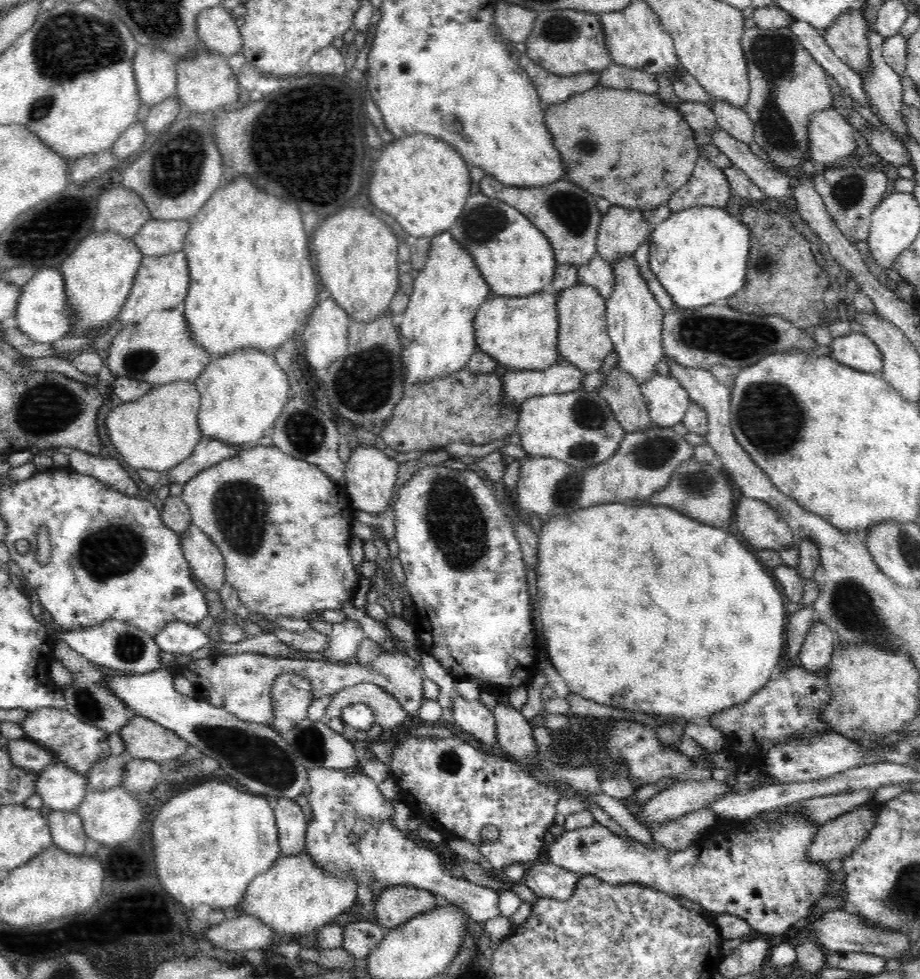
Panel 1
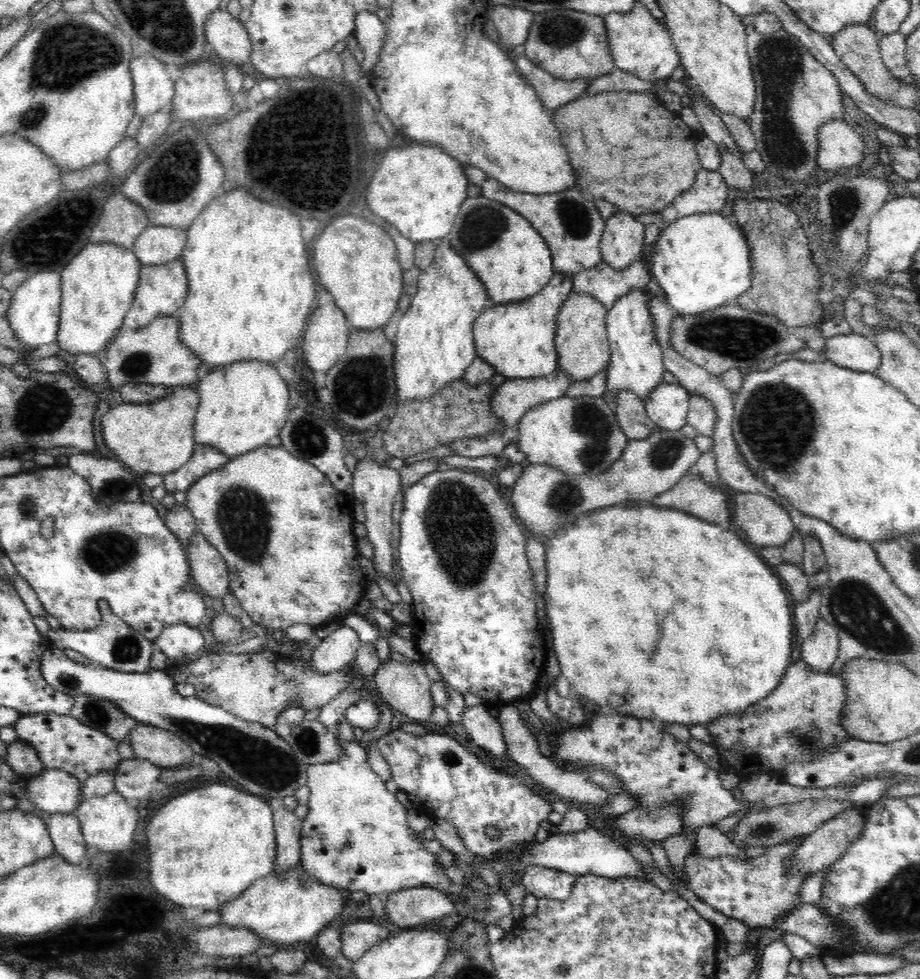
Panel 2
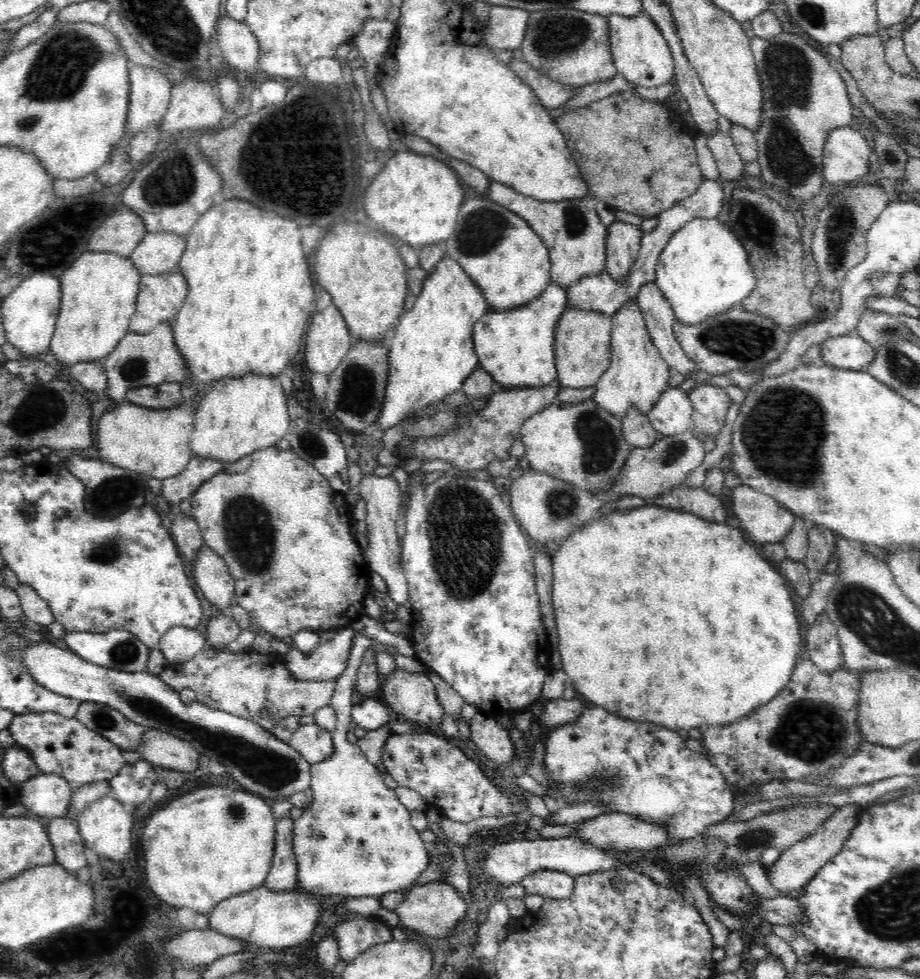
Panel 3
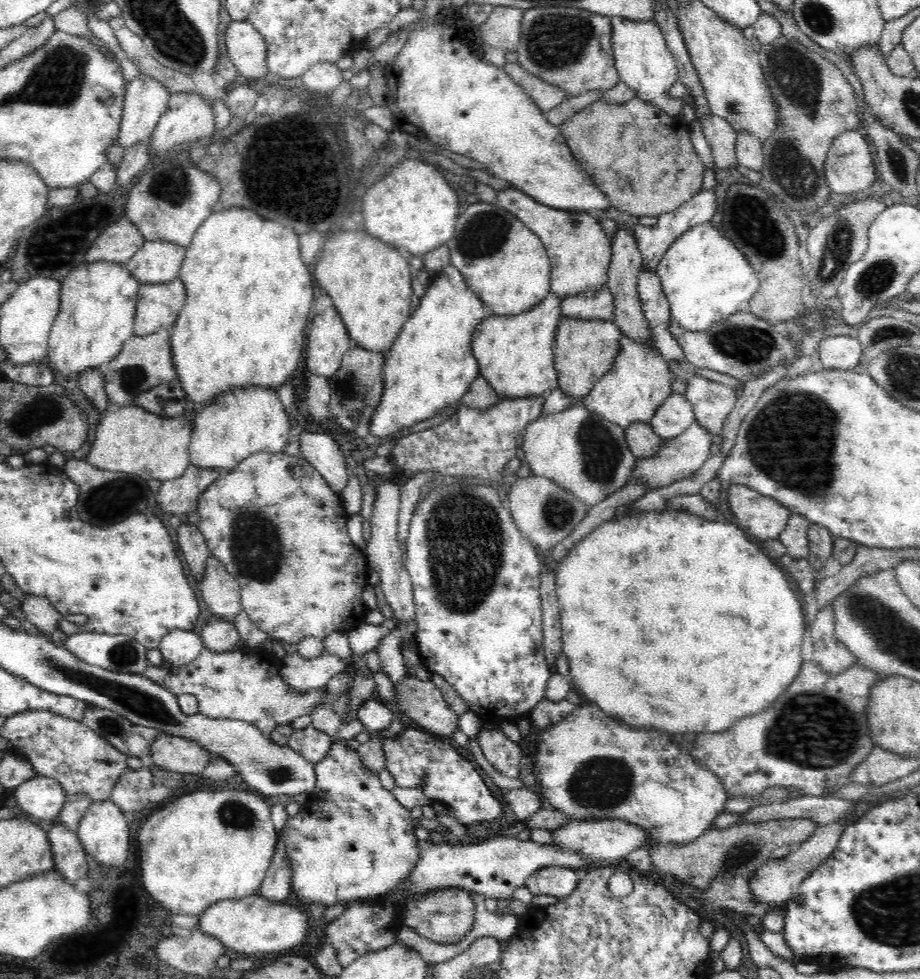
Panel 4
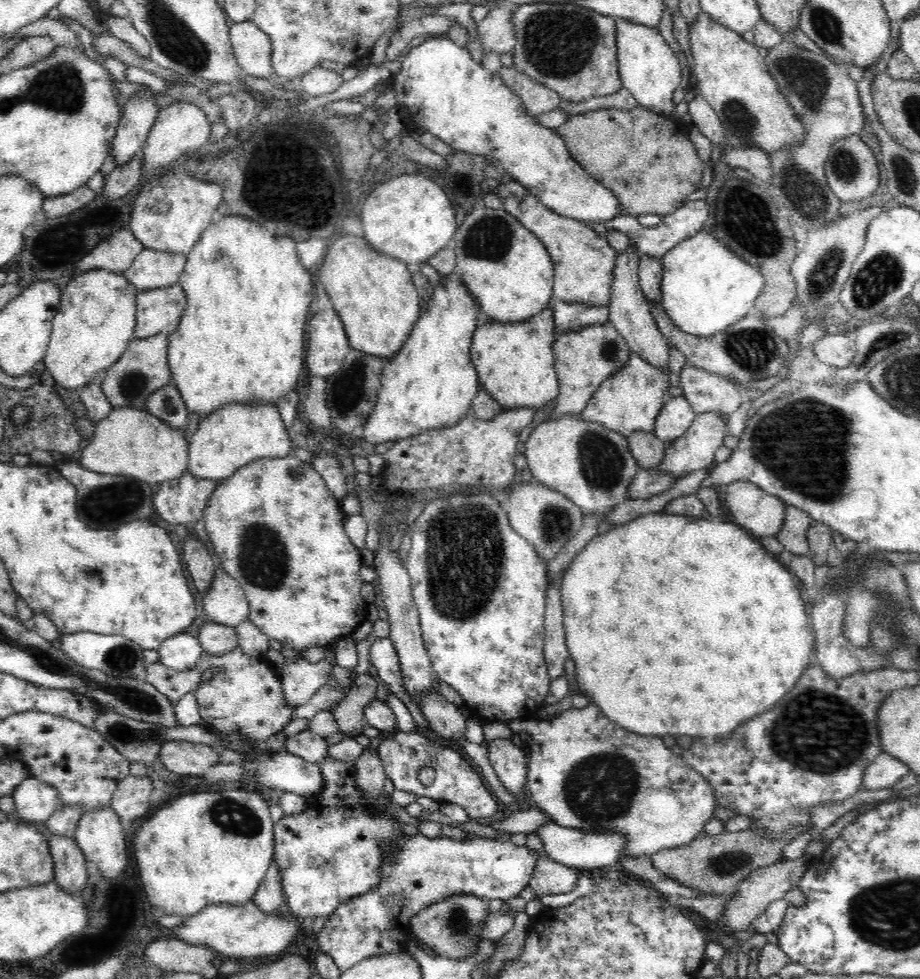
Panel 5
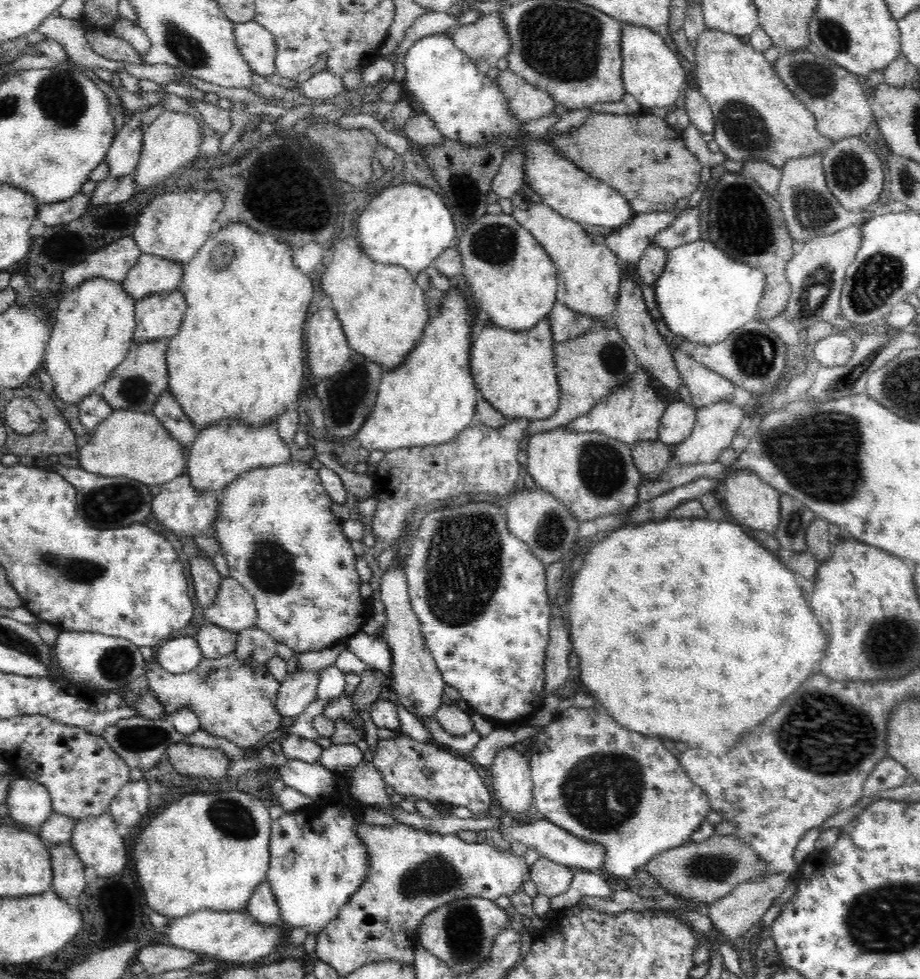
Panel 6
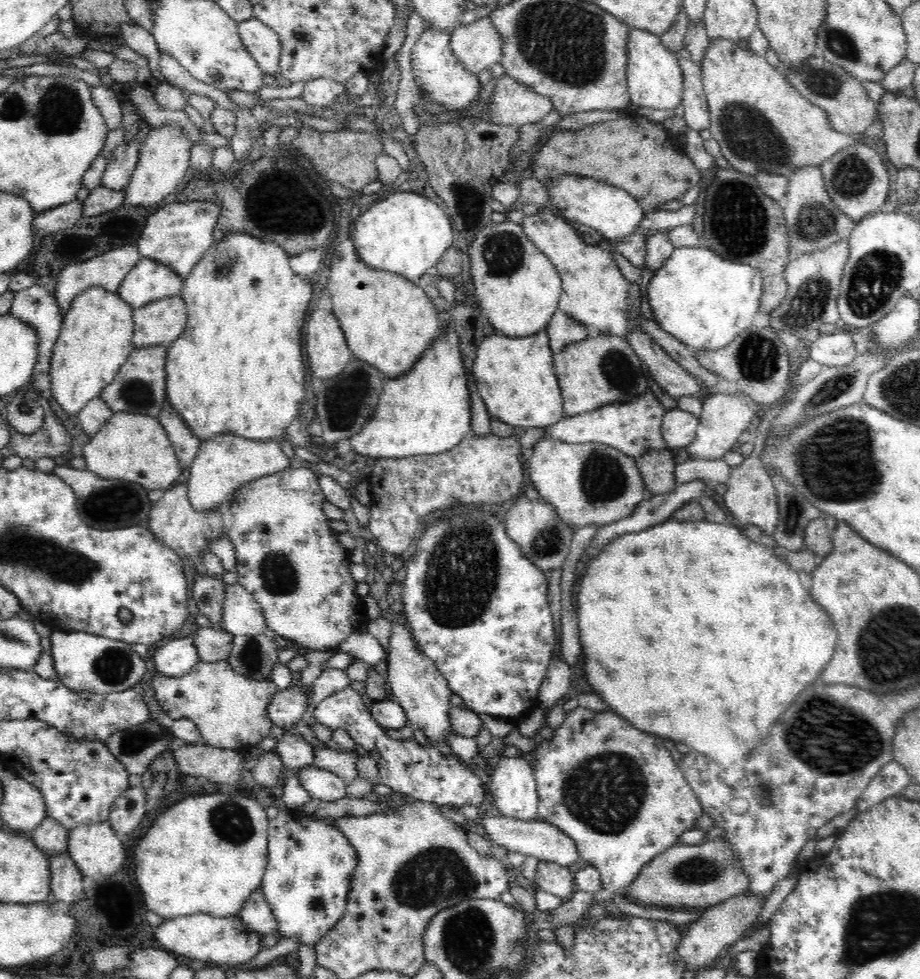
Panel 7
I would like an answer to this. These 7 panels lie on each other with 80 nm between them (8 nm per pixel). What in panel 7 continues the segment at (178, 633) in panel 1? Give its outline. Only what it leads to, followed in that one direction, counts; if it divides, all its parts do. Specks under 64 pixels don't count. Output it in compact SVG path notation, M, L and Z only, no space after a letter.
M192 635L168 641L153 656L155 672L164 676L182 676L192 670L200 659Z

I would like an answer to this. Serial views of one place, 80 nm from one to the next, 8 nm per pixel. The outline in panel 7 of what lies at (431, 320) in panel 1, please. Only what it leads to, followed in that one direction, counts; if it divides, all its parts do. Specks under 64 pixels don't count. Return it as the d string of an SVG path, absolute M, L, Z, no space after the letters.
M451 320L448 328L426 348L422 358L398 378L388 378L382 384L381 396L371 419L366 422L364 428L350 438L351 450L356 454L368 456L370 460L380 458L412 458L426 454L440 454L446 450L452 450L456 444L462 442L462 438L471 430L470 391L466 369L460 352L460 339L453 328Z

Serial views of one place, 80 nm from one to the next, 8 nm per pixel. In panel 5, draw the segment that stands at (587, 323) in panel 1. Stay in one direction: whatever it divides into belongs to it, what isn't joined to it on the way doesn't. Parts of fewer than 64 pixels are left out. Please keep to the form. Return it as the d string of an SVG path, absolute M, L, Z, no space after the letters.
M610 322L592 324L560 334L555 338L553 353L559 393L556 406L545 422L562 418L566 414L581 414L605 380L618 374L628 364L631 354L625 338L618 334L617 329Z

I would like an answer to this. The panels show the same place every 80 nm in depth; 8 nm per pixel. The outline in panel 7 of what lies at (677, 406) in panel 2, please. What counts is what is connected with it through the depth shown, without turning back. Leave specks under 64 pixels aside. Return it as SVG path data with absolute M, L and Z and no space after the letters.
M678 407L665 412L662 420L662 436L668 448L686 448L694 442L698 430L699 418Z

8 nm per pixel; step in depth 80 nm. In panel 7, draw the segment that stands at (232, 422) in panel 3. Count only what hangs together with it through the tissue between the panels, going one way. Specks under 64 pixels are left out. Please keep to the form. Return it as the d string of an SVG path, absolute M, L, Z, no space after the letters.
M224 432L224 434L218 434L214 438L206 440L206 442L200 442L198 454L196 454L196 458L194 458L194 462L189 470L187 495L194 510L198 512L210 512L210 510L220 509L226 513L225 509L230 507L230 504L234 502L234 494L240 488L244 488L246 484L252 482L252 480L258 480L262 476L272 476L276 472L282 472L289 468L289 466L289 459L284 455L280 442L276 442L275 439L252 440L251 438L236 436L232 432Z

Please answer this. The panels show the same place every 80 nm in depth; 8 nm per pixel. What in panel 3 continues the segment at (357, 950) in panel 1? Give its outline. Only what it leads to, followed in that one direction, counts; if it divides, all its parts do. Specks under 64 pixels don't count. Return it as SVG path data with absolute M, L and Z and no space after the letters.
M351 913L338 922L333 930L333 937L339 944L339 955L344 962L352 962L368 948L392 940L392 929L380 921Z

